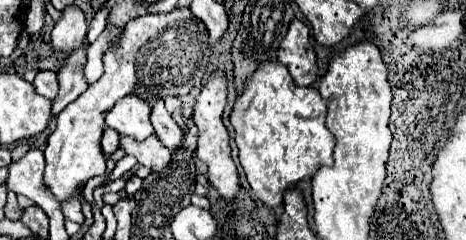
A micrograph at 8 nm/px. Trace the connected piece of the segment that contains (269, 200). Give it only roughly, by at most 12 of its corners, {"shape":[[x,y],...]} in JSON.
{"shape":[[261,61],[229,121],[269,207],[327,165],[327,99]]}

